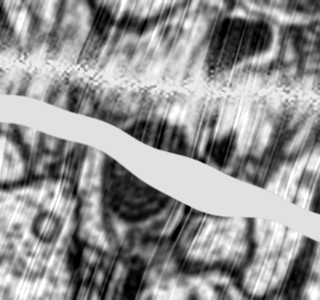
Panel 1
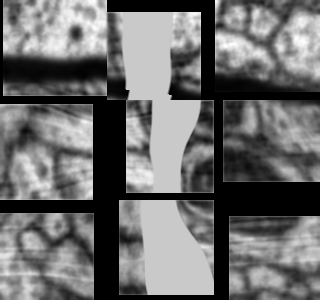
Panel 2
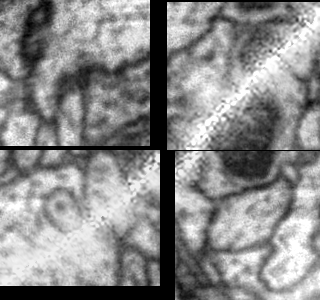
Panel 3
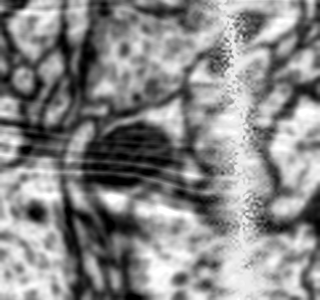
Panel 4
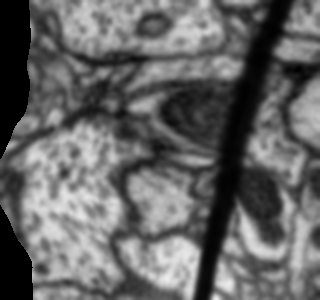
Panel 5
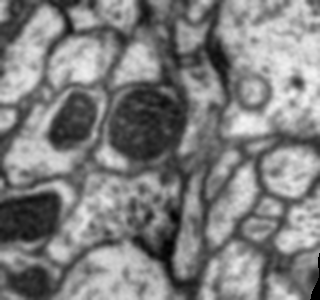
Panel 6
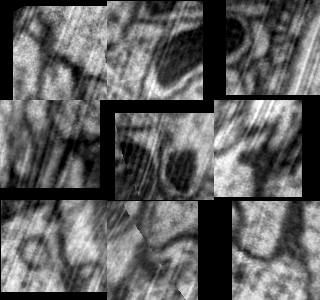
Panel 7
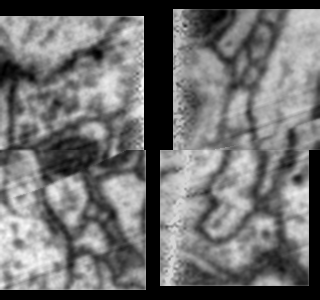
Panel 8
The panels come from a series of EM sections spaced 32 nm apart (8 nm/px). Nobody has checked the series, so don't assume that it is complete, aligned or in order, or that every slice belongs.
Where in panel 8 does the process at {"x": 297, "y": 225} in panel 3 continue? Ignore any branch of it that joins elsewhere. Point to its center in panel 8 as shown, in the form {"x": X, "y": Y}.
{"x": 234, "y": 189}

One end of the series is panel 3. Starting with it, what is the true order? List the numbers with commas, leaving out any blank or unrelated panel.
3, 8, 2, 6, 7, 1, 5, 4

